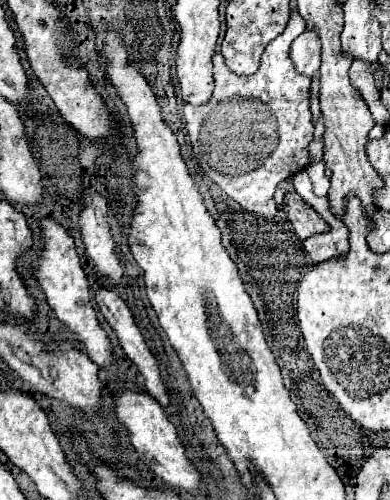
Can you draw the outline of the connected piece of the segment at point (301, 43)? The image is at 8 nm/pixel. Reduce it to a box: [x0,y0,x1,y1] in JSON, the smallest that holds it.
[291,31,321,77]

